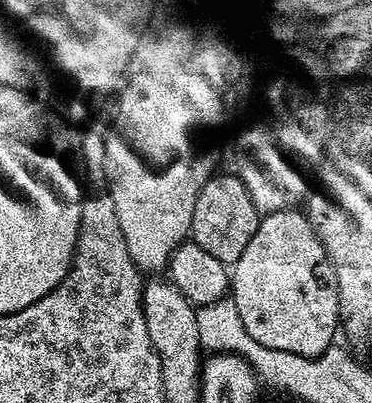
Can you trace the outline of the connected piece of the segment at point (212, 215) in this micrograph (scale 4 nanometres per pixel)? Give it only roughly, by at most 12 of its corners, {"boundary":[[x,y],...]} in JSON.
{"boundary":[[235,172],[209,176],[190,237],[231,267],[261,214]]}

